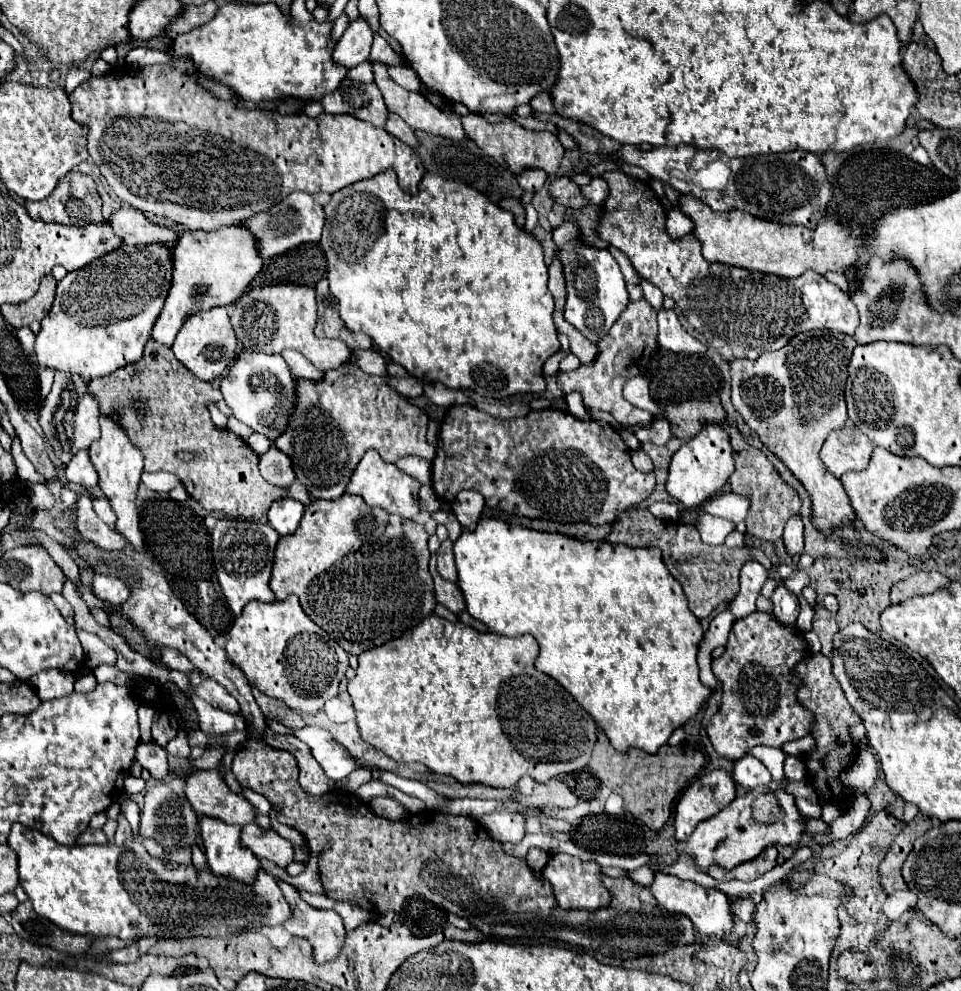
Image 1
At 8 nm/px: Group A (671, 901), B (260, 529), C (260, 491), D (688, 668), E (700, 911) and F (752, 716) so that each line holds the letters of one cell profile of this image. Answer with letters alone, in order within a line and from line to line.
A E
B
C
D
F

